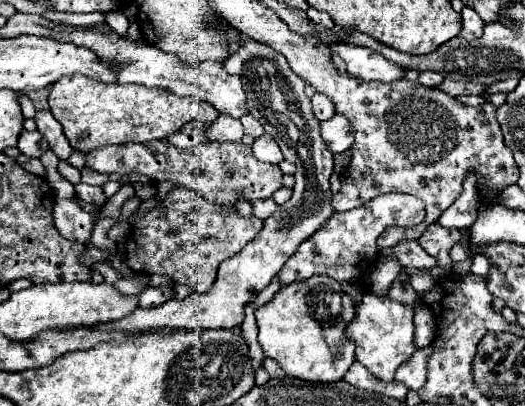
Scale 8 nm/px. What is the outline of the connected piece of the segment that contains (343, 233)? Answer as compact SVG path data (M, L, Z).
M391 193L383 197L375 197L367 205L345 211L335 212L319 231L303 241L295 255L283 265L277 279L281 285L289 285L295 281L307 281L311 275L327 275L341 283L343 291L351 297L353 305L359 305L363 295L367 293L363 283L361 267L369 267L377 259L377 237L389 226L411 227L419 225L425 217L425 205L417 197Z

